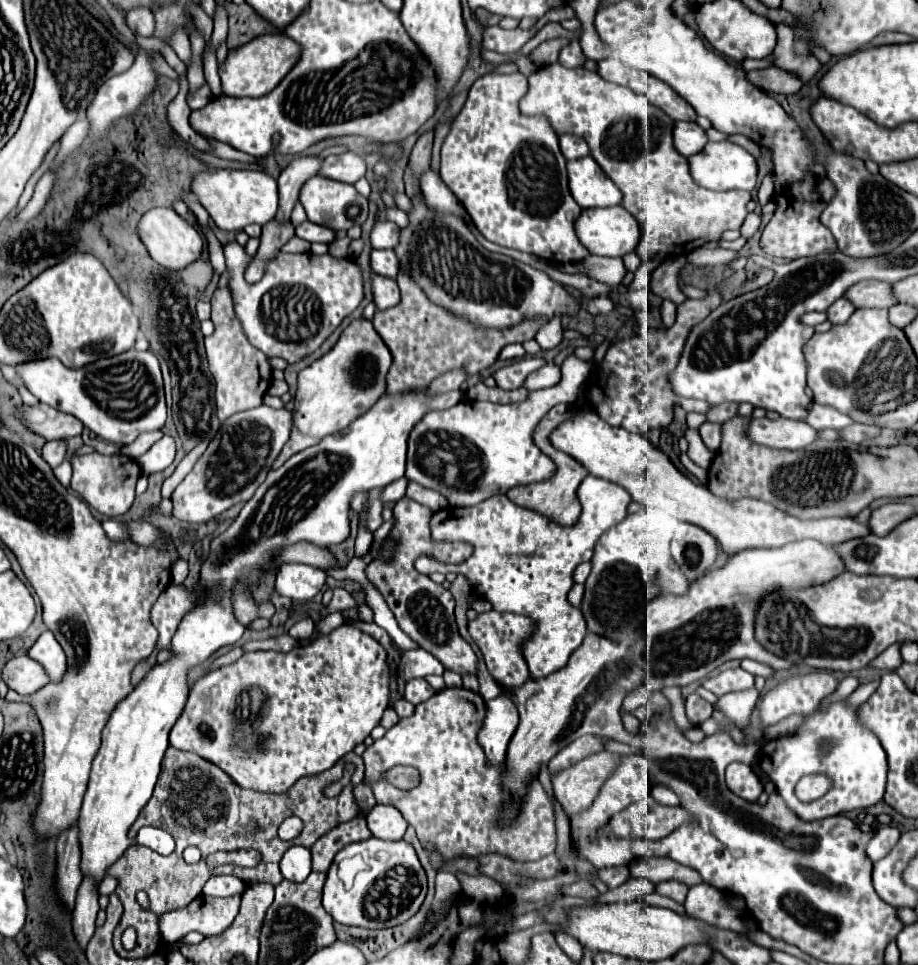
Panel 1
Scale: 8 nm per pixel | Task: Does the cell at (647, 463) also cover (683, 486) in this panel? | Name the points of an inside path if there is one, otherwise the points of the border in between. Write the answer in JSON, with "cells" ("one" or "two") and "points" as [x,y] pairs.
{"cells":"one","points":[[665,477]]}

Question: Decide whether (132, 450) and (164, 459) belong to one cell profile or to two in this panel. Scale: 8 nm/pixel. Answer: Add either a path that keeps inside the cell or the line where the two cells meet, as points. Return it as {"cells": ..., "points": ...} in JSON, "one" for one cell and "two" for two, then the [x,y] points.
{"cells":"two","points":[[137,460],[165,435]]}

